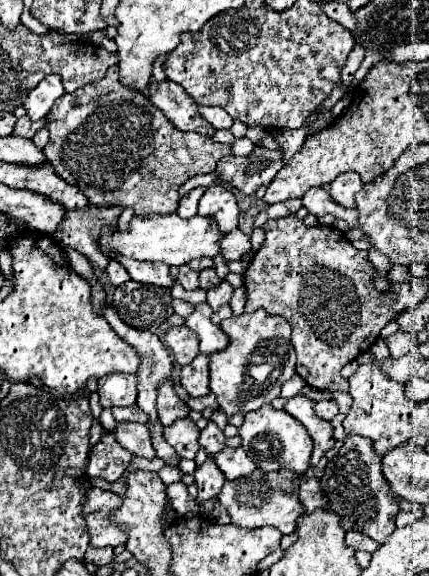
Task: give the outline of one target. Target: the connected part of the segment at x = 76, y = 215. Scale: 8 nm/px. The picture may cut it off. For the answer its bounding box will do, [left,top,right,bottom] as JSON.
[56,205,120,271]

